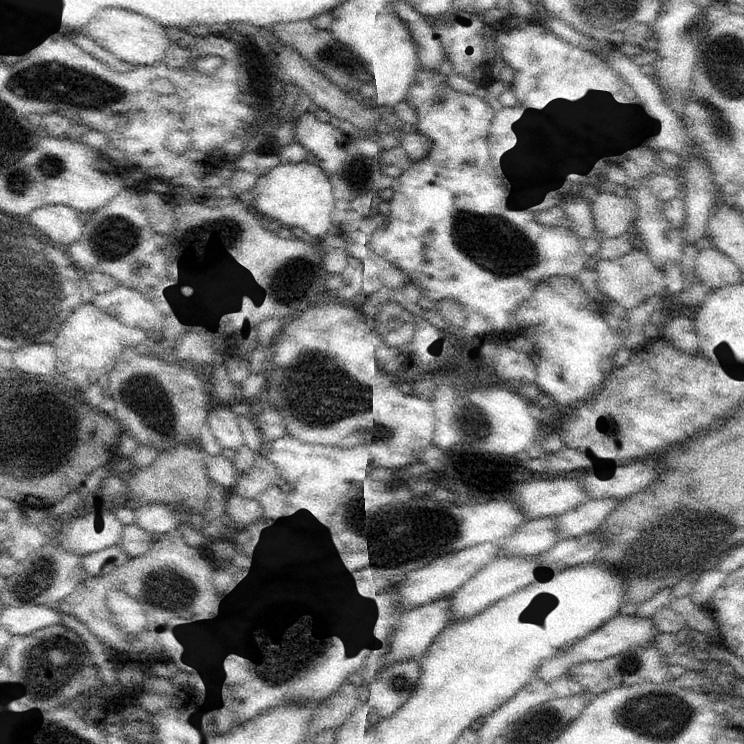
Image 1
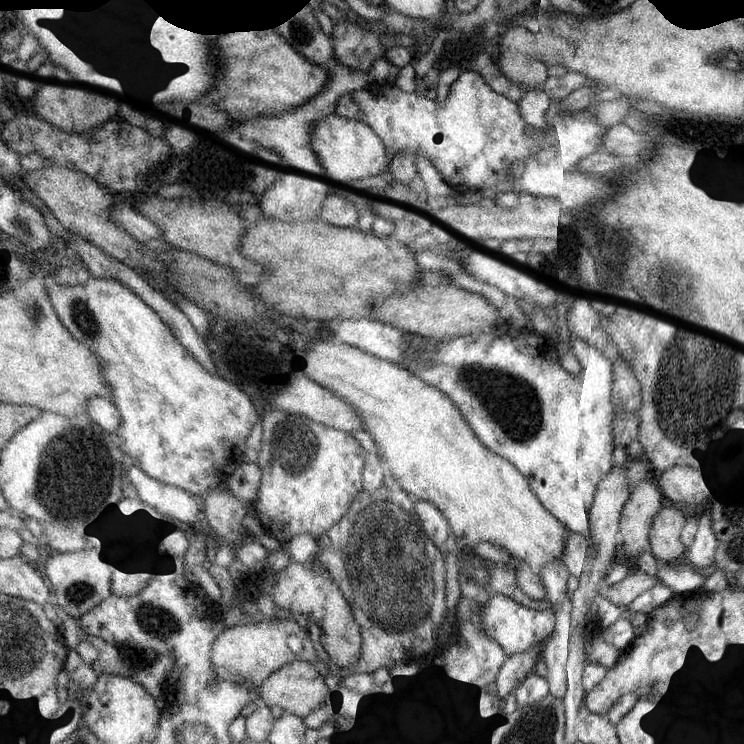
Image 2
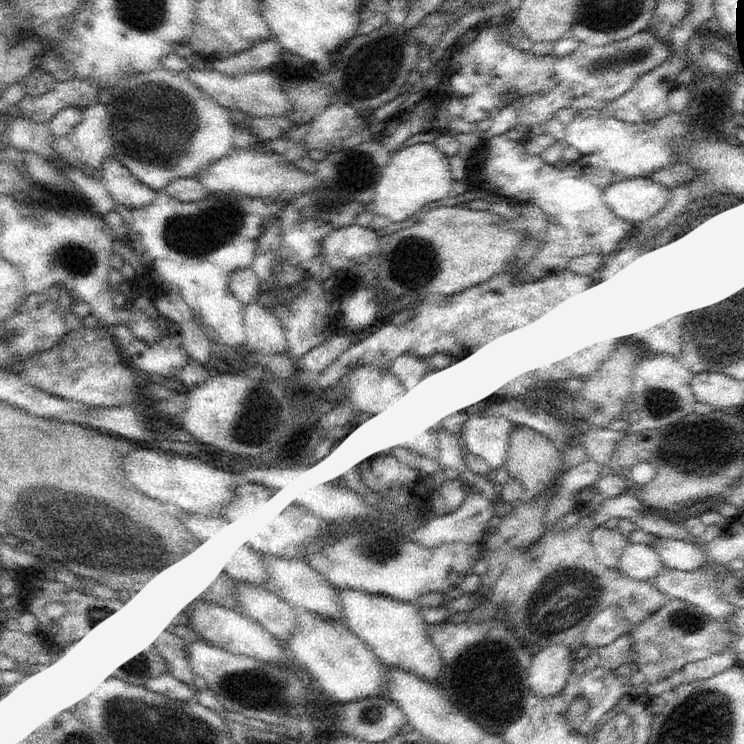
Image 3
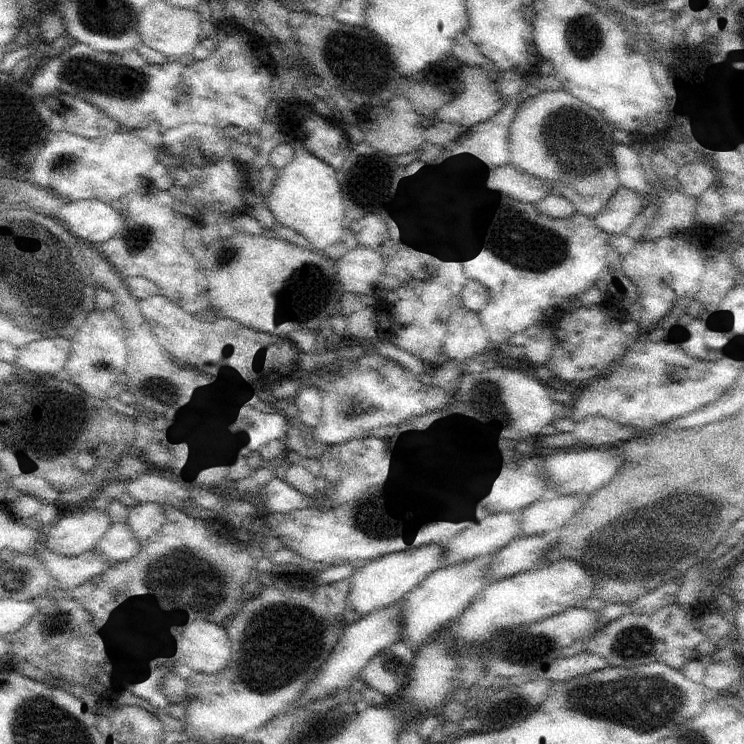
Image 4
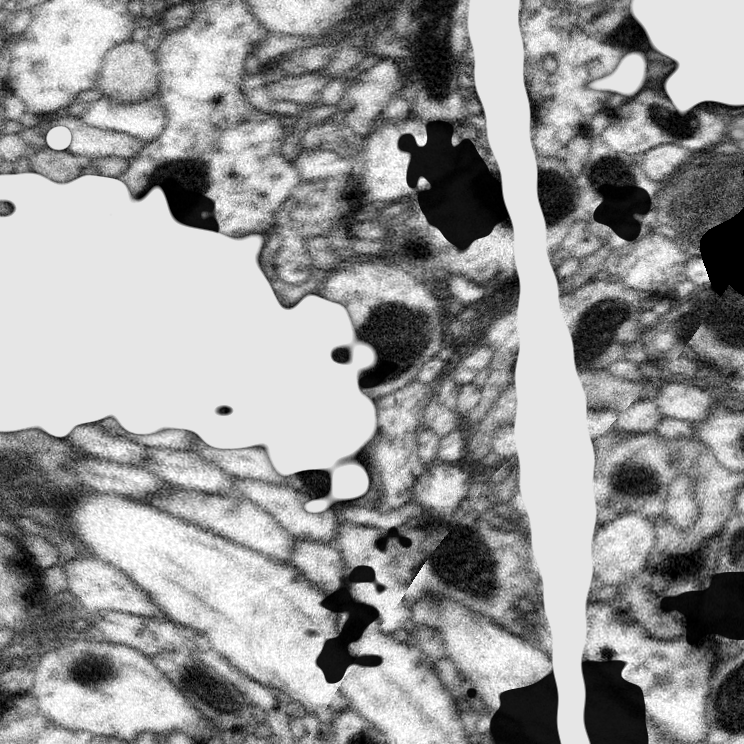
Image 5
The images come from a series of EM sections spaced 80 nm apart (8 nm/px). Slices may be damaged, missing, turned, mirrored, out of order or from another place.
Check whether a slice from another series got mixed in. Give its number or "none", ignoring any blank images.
2

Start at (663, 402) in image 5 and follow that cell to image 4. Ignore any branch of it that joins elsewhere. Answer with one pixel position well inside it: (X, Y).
(73, 532)

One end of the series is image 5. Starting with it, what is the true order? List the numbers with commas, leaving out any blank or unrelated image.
5, 1, 4, 3

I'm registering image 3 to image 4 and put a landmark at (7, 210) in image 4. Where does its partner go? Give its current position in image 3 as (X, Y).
(731, 189)

